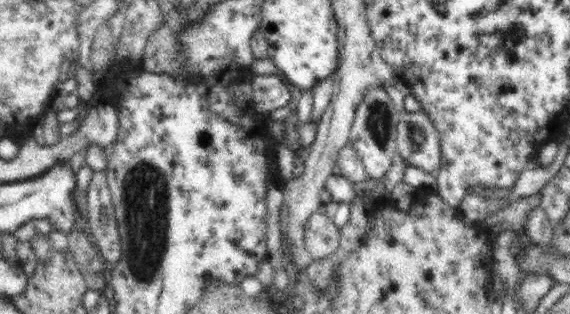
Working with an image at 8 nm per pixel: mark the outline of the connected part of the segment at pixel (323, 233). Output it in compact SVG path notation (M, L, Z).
M314 211L304 229L304 244L313 259L333 256L339 247L339 229L325 214Z

